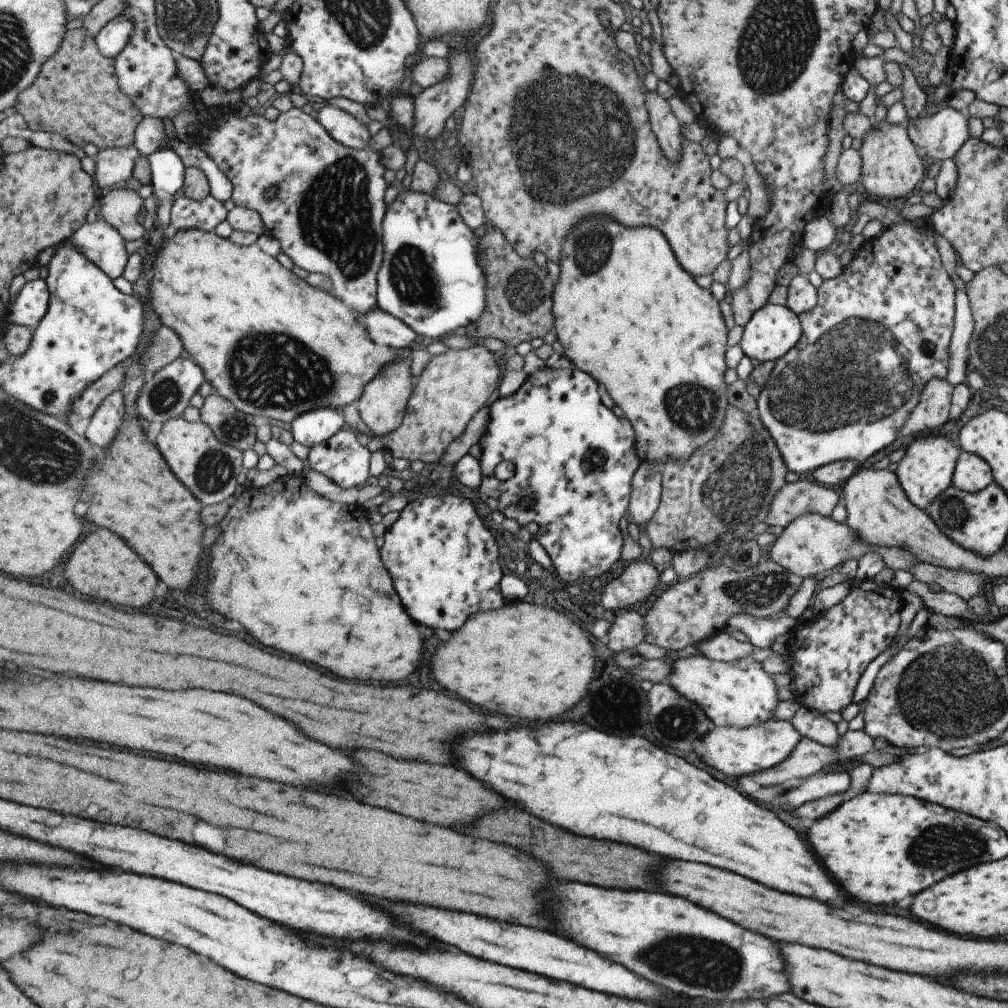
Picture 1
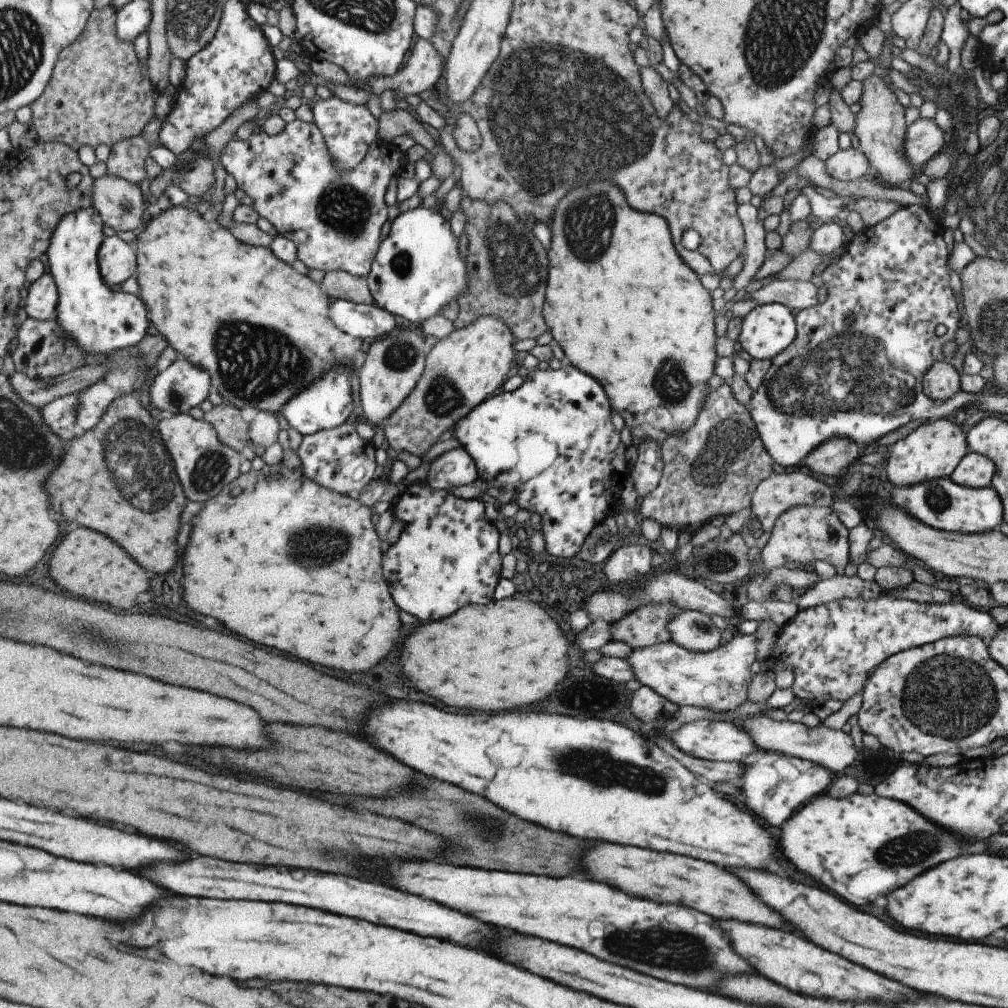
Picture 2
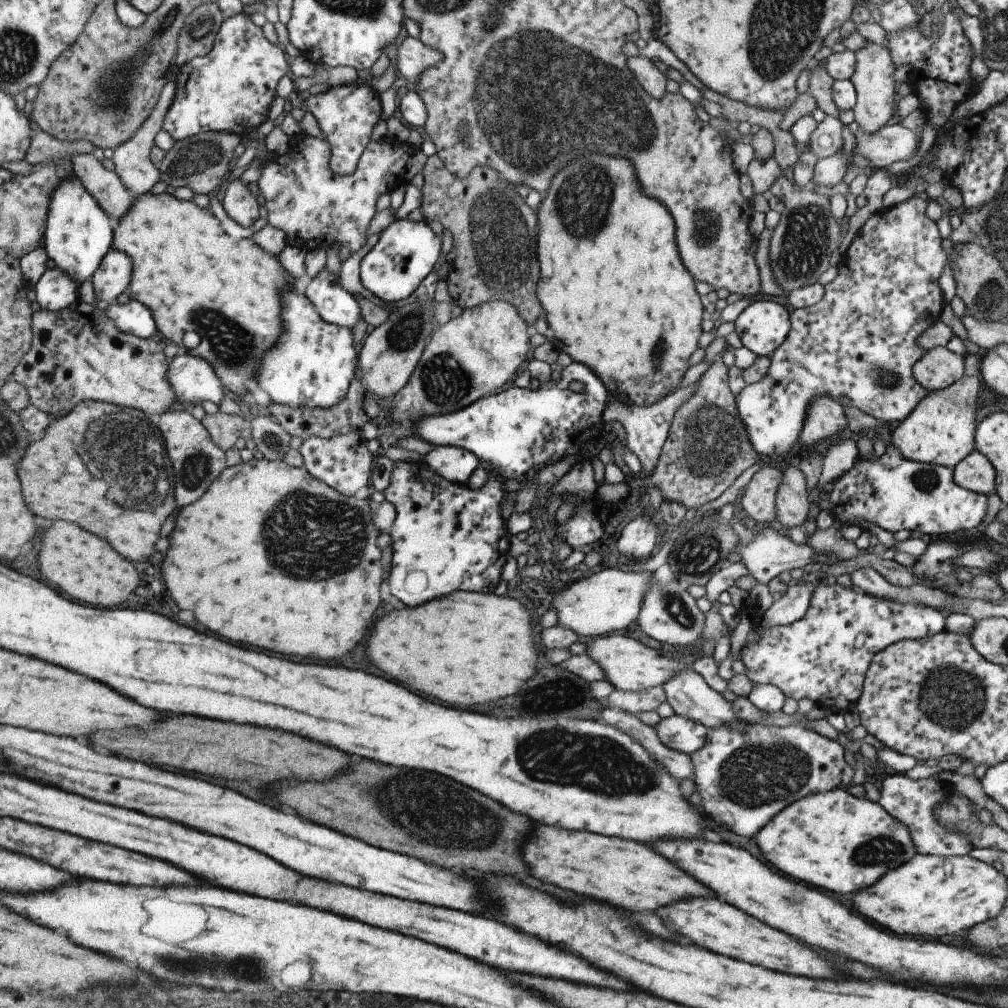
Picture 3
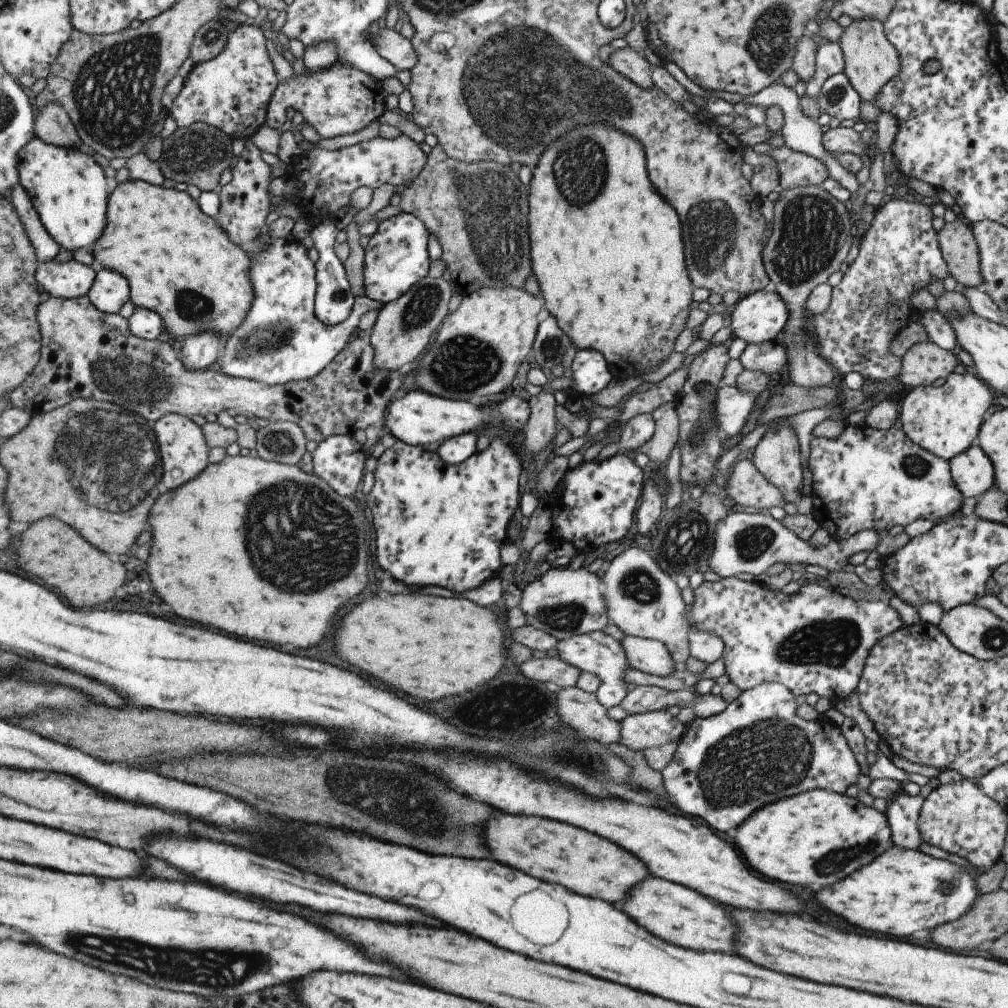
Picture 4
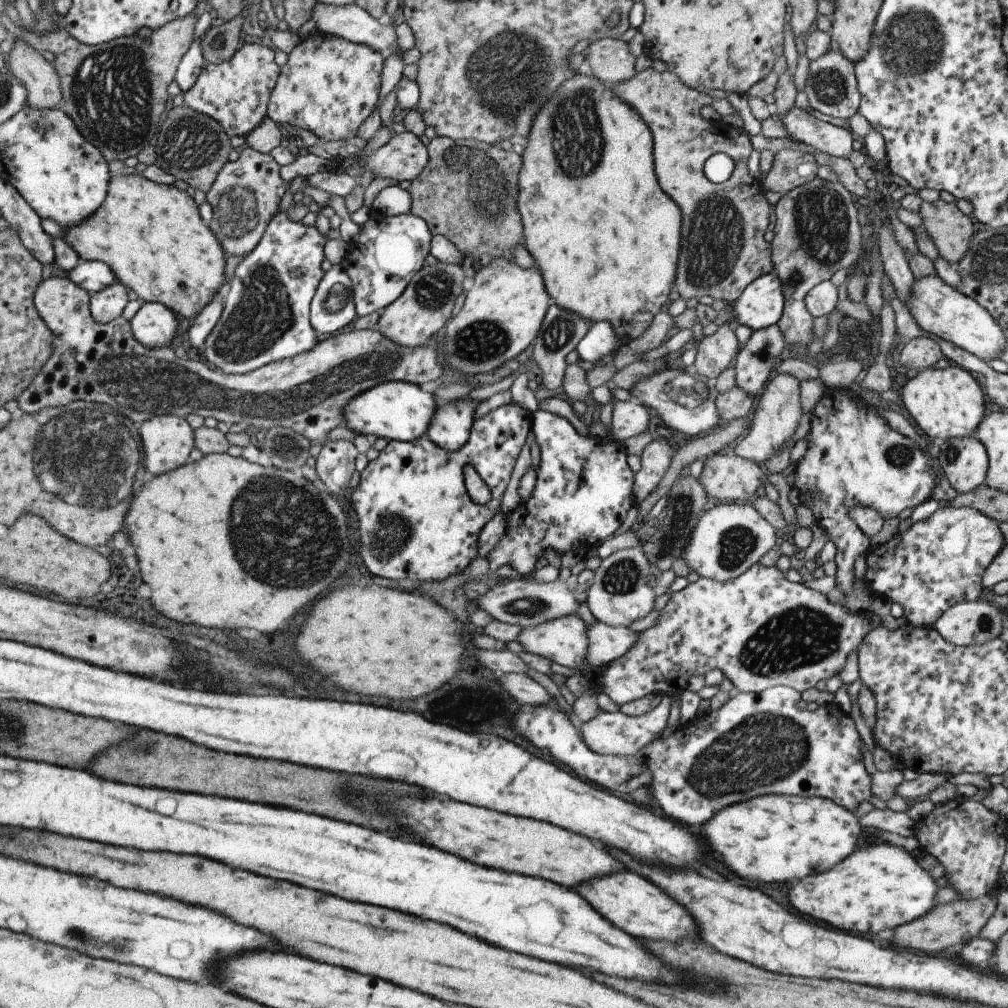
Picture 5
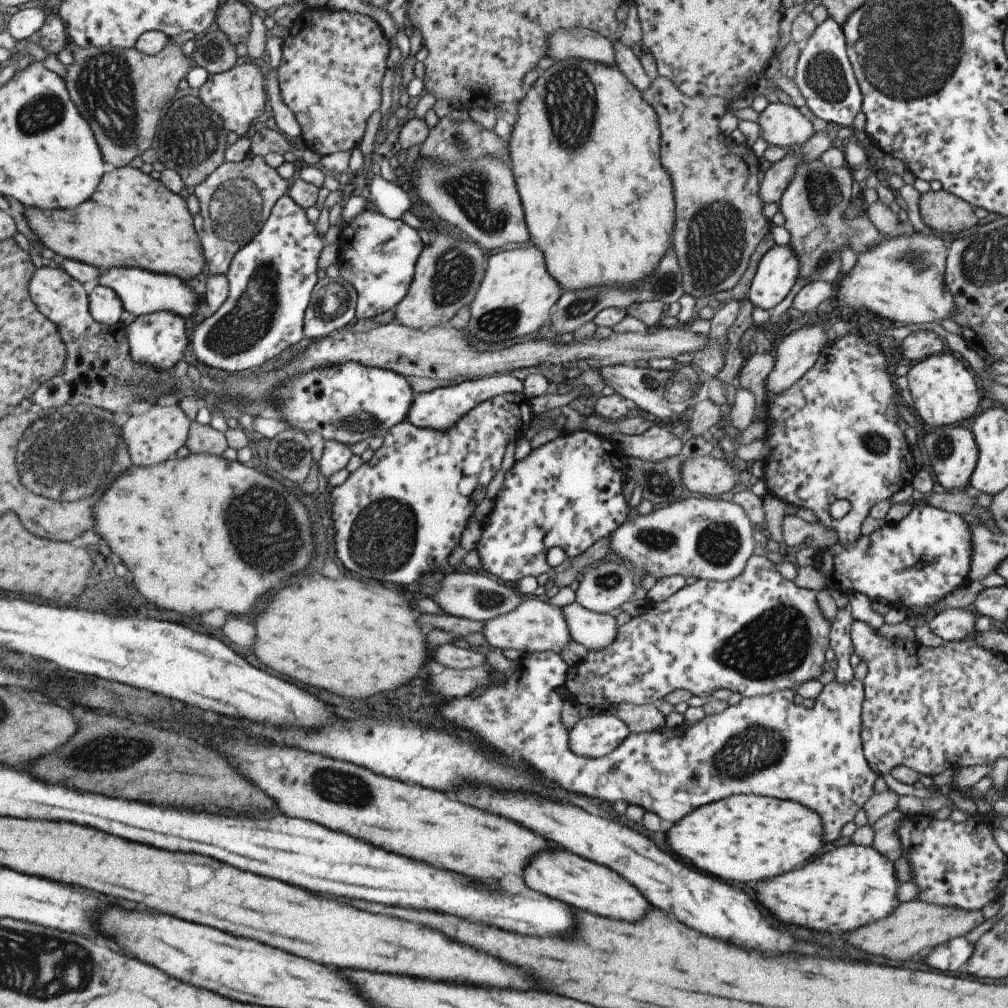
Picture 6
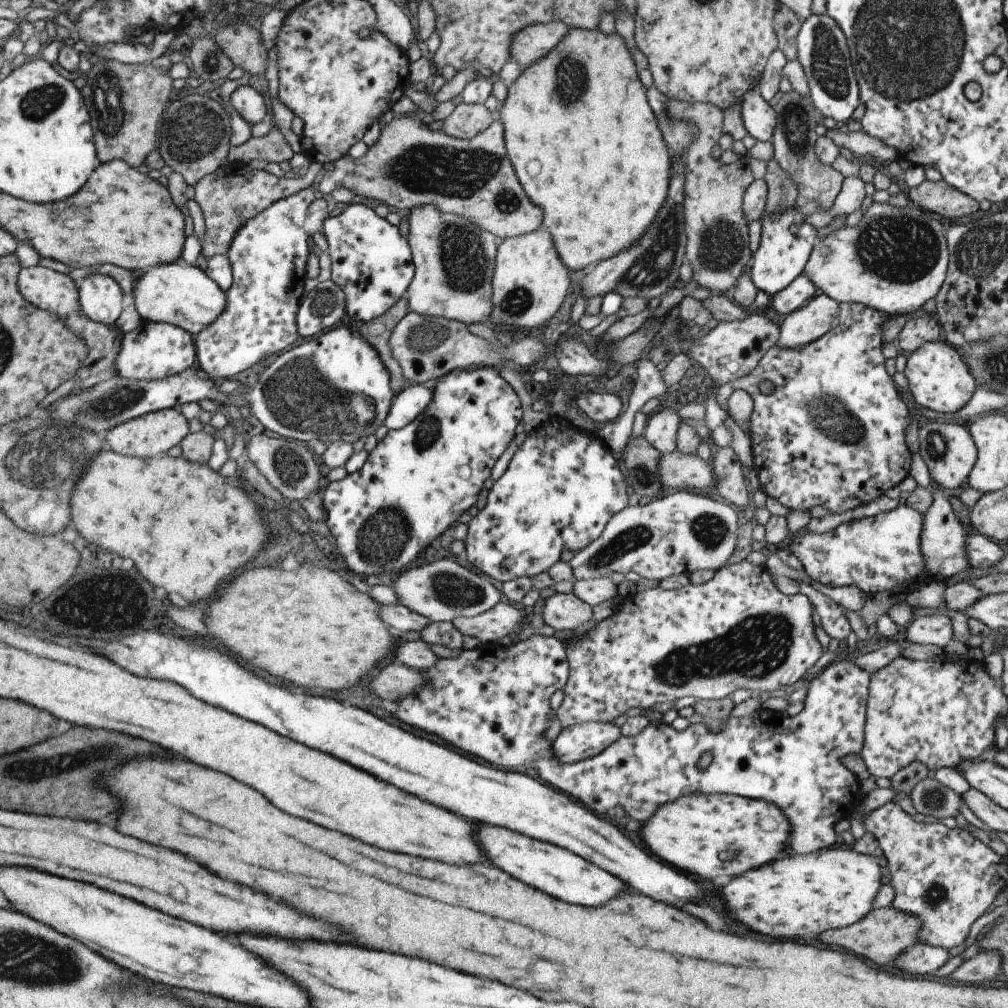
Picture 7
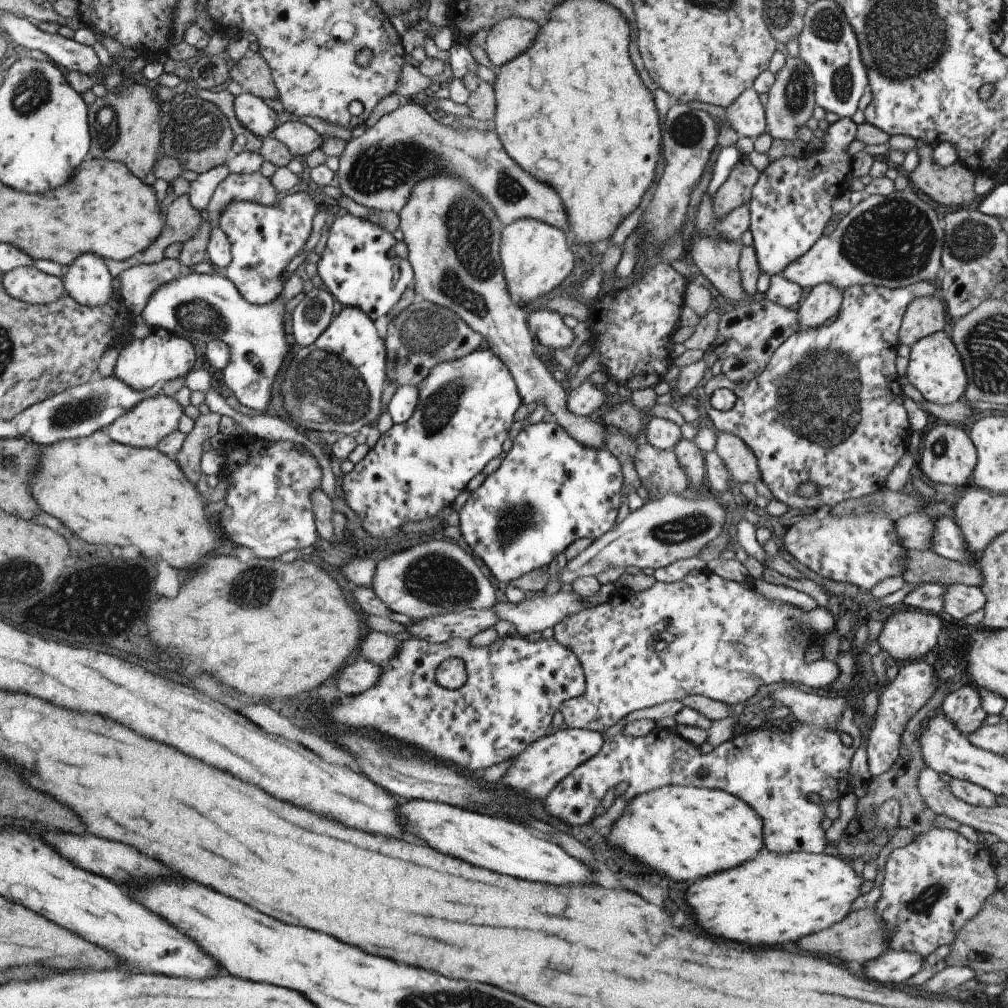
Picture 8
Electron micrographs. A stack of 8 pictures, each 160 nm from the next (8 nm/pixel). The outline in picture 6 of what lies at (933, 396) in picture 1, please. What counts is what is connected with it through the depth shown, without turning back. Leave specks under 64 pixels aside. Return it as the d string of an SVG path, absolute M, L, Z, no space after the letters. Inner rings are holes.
M929 330L911 332L901 341L901 353L907 360L914 363L927 356L941 354L945 349L944 340Z

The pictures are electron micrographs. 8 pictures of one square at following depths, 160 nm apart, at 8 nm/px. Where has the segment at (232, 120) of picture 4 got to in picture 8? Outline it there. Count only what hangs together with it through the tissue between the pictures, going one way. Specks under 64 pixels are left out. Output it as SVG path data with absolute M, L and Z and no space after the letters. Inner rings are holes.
M246 91L234 97L233 111L239 124L259 138L268 136L269 132L279 124L277 114L264 104L261 98Z

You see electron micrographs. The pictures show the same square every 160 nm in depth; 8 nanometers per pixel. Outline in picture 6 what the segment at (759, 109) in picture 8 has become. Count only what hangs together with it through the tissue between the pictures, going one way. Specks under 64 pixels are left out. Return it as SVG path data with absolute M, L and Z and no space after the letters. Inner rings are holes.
M773 102L757 116L761 138L784 149L799 146L816 135L812 123L795 106Z

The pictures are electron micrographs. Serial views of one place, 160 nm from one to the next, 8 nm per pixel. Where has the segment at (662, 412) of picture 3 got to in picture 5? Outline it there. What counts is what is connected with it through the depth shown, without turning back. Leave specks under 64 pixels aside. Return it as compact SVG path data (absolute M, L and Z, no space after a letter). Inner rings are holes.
M616 399L611 406L610 433L617 442L629 438L642 430L645 430L647 421L647 409L635 400L622 401Z

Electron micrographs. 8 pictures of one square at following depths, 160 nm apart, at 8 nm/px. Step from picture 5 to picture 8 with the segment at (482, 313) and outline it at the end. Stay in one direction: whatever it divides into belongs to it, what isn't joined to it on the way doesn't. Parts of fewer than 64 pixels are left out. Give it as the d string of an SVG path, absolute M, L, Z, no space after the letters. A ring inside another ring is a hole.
M515 220L500 230L499 259L507 294L517 306L538 302L544 294L552 293L573 269L573 254L568 248L567 234L537 220Z

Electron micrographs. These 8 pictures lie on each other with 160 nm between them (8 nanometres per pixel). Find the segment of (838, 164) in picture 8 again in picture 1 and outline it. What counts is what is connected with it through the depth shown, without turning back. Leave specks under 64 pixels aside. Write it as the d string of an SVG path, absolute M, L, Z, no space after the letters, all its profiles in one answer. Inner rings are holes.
M765 303L751 318L742 326L743 332L738 345L742 353L751 360L774 362L781 358L796 342L800 335L800 322L797 315L791 312L785 305Z

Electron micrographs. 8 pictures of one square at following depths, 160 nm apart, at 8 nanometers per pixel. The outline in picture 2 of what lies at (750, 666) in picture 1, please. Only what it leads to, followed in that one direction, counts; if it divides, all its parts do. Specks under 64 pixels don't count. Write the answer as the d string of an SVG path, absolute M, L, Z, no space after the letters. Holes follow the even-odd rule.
M754 633L725 636L713 650L690 651L671 641L635 647L625 656L632 678L665 697L675 706L697 706L713 712L731 712L746 699L746 690L752 679L750 663L755 658L757 638Z

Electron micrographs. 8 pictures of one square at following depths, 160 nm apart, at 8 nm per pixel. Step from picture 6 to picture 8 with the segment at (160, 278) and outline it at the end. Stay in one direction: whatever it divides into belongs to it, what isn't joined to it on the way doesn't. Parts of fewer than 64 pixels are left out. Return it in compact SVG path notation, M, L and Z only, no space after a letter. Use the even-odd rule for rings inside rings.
M182 271L175 280L165 282L161 288L151 292L140 316L149 329L167 330L192 343L205 346L211 340L225 342L230 349L229 362L222 370L223 382L231 390L231 395L242 406L284 420L288 414L282 406L283 398L273 390L277 388L277 370L291 353L285 340L287 327L283 326L285 304L300 292L303 292L303 281L293 272L283 282L283 292L273 302L255 306L245 302L221 273Z

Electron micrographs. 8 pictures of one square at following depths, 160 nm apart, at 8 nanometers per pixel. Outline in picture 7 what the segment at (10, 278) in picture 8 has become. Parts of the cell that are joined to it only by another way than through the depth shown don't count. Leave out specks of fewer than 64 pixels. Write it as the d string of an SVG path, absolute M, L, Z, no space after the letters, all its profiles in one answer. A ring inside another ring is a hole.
M31 266L29 268L21 268L20 274L17 276L17 289L24 297L24 300L35 306L37 309L45 310L55 316L57 320L61 320L65 324L67 330L71 330L81 342L85 342L85 359L79 364L79 368L73 372L72 380L75 380L75 386L68 392L68 394L77 394L85 388L95 386L97 382L105 382L109 378L117 377L113 360L121 348L121 341L118 344L116 339L117 326L103 325L88 320L79 310L79 294L76 284L64 274L54 272L49 268L43 266Z

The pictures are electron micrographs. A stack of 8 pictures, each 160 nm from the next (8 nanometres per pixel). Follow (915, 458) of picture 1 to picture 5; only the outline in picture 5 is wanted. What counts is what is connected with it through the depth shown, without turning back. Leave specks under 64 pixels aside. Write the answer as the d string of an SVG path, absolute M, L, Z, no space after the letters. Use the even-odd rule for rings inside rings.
M950 362L943 368L923 369L911 374L909 380L899 388L901 400L899 404L909 413L911 420L917 424L917 428L926 434L929 441L943 442L945 439L959 437L971 437L978 422L983 418L983 406L987 400L983 388L975 381L974 373L963 369L957 364Z

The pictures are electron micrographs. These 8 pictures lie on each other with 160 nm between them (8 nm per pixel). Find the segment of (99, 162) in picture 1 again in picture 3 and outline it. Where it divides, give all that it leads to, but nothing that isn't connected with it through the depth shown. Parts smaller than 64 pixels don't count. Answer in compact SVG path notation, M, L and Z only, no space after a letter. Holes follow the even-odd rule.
M167 81L165 86L160 90L157 102L148 114L148 117L143 121L143 124L135 131L135 134L124 143L117 145L112 151L112 162L115 174L123 183L123 186L134 197L149 192L151 186L160 180L158 168L156 168L149 159L149 150L154 145L155 135L162 129L162 122L165 118L168 106L173 100L176 91L174 82Z

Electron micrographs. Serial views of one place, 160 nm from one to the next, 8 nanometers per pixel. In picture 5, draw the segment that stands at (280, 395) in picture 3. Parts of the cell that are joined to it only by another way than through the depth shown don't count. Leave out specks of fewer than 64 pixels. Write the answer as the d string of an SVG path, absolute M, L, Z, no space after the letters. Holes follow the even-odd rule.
M277 211L269 219L259 242L235 266L222 296L221 314L200 347L208 366L215 366L224 373L246 373L305 352L318 343L318 335L311 328L308 314L310 300L323 276L323 247L331 235L336 233L330 229L325 236L317 231L315 225L306 226L300 221L289 220L283 211Z

